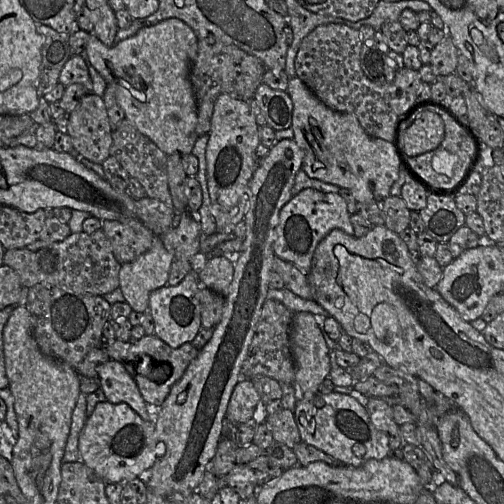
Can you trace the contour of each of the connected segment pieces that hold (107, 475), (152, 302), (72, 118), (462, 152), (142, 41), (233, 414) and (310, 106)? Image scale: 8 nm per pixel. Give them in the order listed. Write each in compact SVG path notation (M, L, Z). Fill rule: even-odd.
M103 401L96 405L79 436L81 461L105 483L123 483L128 479L144 477L154 465L156 455L154 421L141 418L128 404Z
M198 270L191 271L179 284L167 284L150 294L148 311L154 321L154 334L172 348L191 343L202 328L200 290L203 286L198 278Z
M89 93L82 98L75 109L68 115L67 134L72 139L74 151L89 161L102 164L110 156L112 126L101 96Z
M436 107L427 110L437 113L445 125L445 136L442 143L435 150L414 157L407 157L408 163L415 172L415 176L429 189L447 188L453 189L466 177L478 156L478 147L473 136L462 129L444 111Z
M168 18L141 28L118 44L106 46L91 34L86 53L93 67L116 91L125 118L166 155L190 154L198 139L197 103L190 71L197 57L198 38L179 18Z
M241 378L236 384L226 411L230 426L245 423L257 413L260 395L249 378Z
M297 76L289 78L287 92L293 102L294 140L303 152L302 168L311 178L349 189L360 203L380 203L391 196L392 185L399 177L401 162L394 140L391 142L368 135L355 114L338 112L326 106Z

